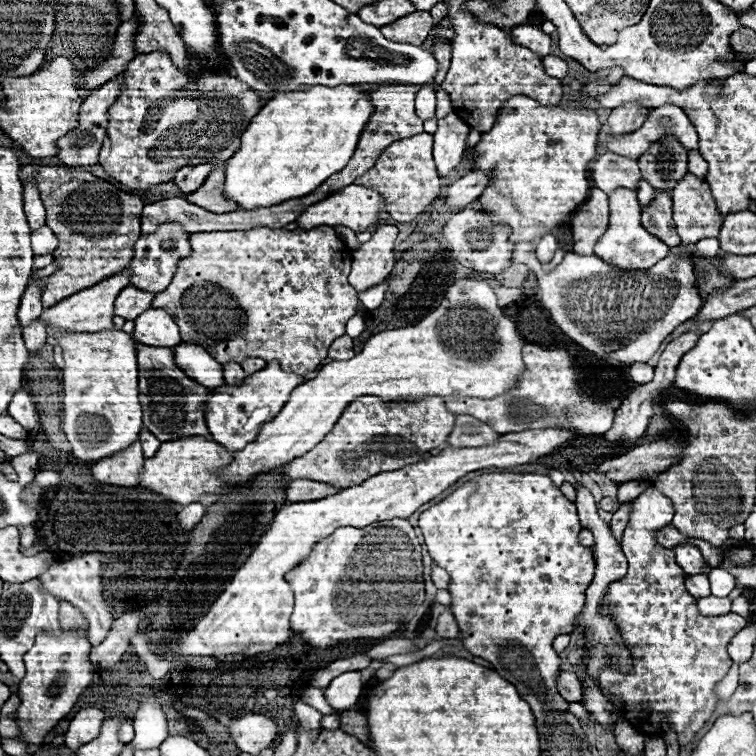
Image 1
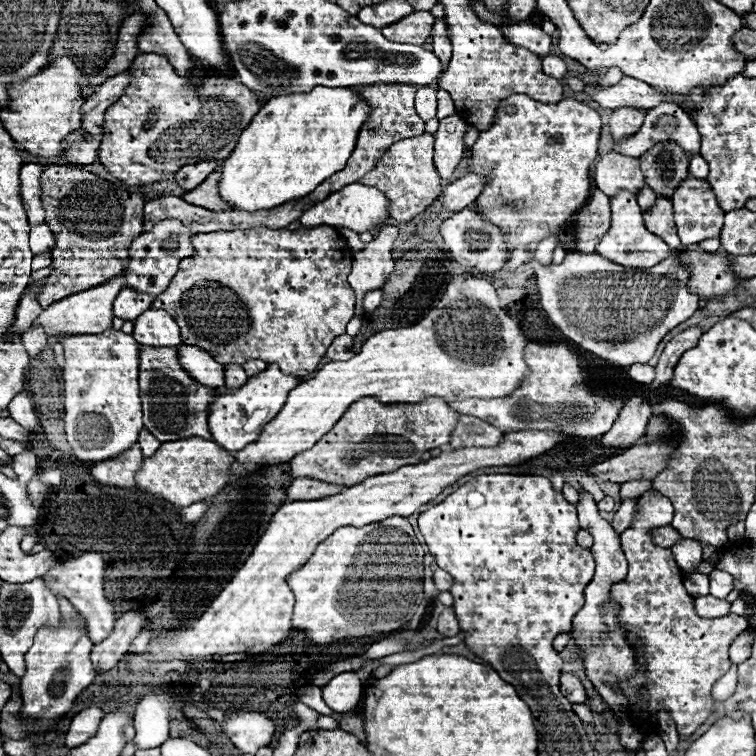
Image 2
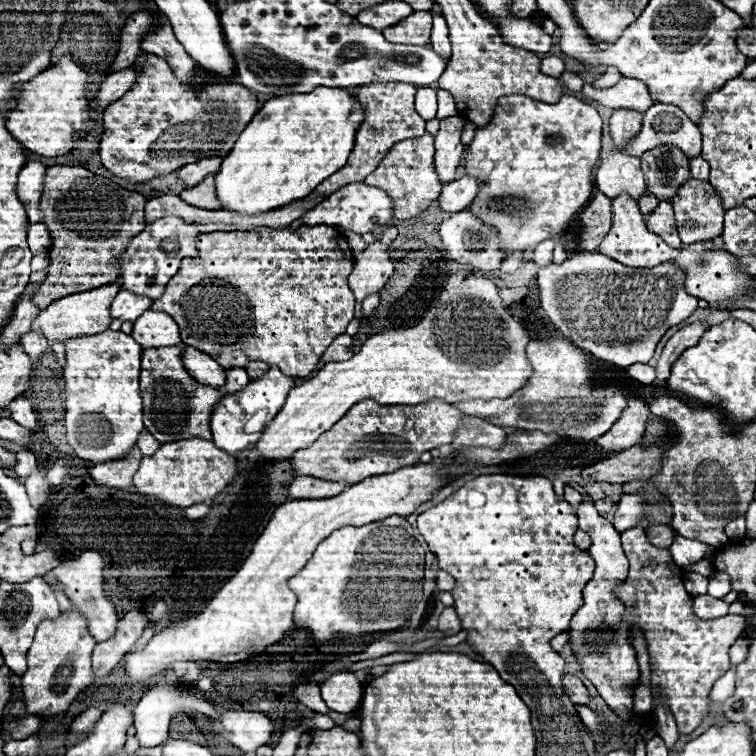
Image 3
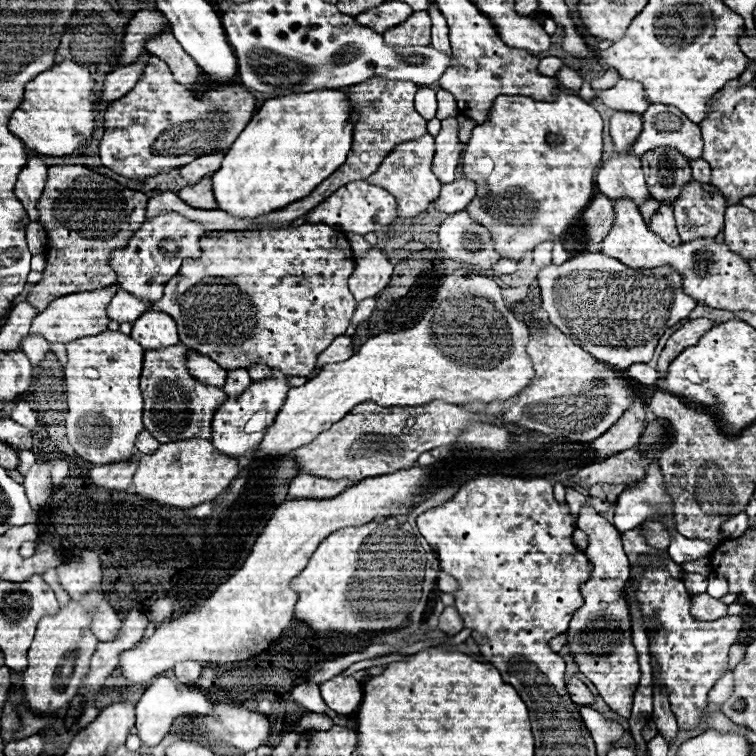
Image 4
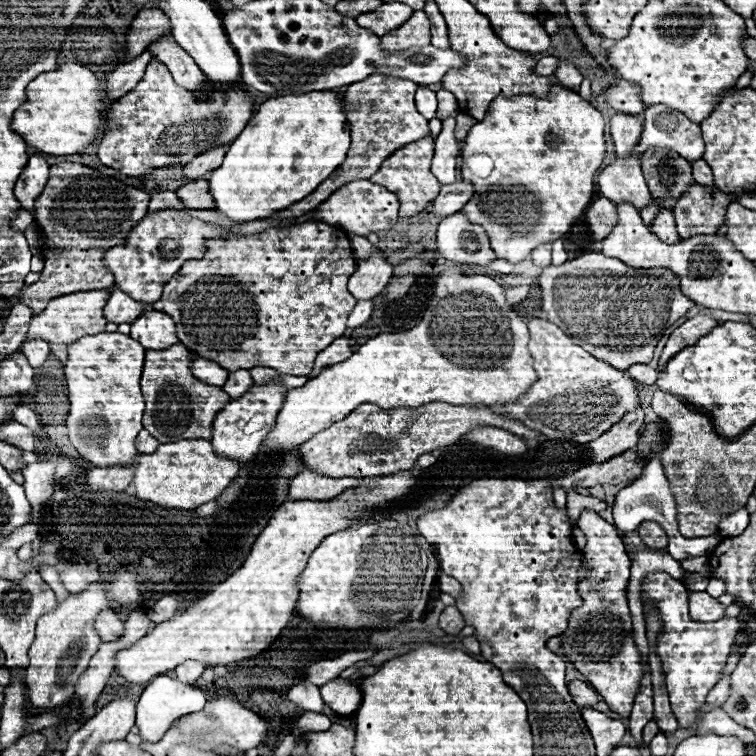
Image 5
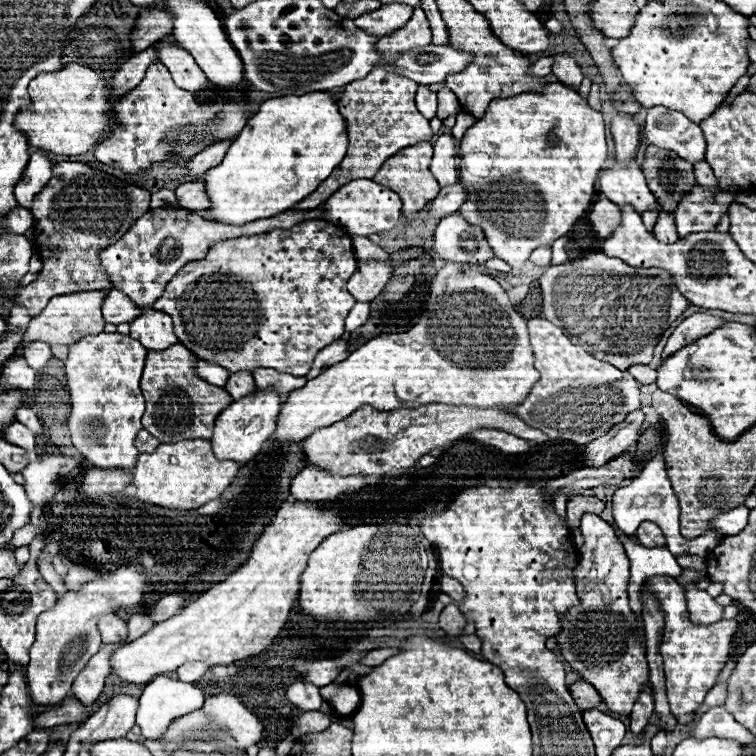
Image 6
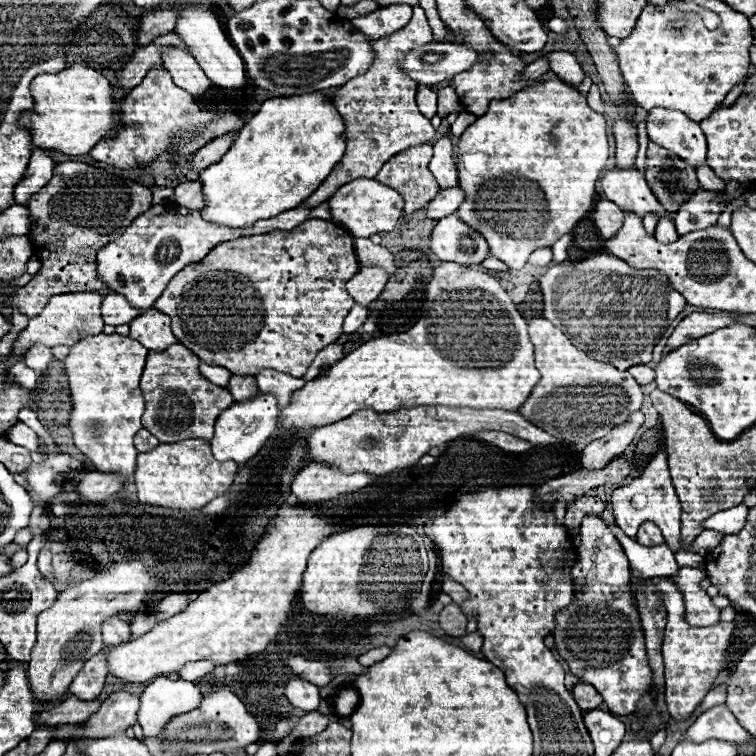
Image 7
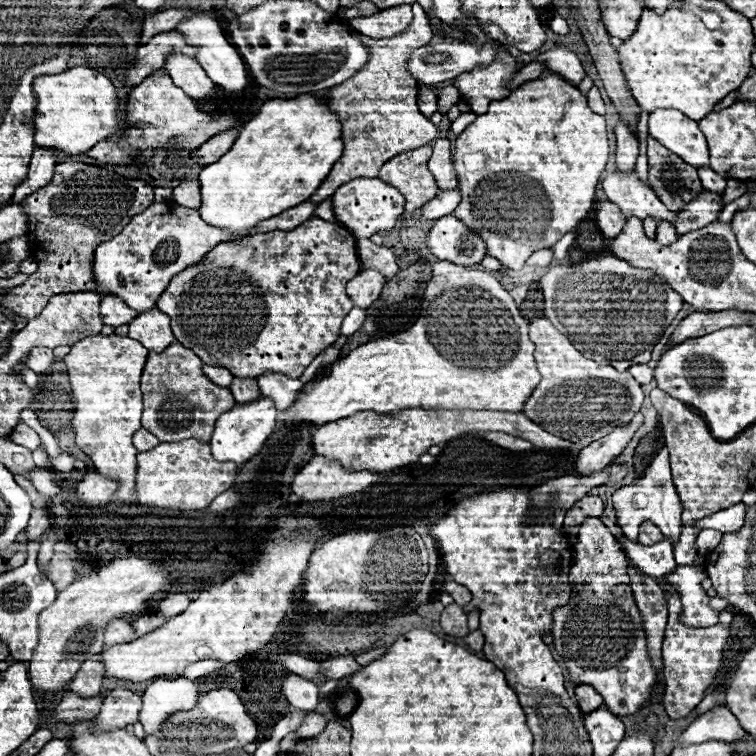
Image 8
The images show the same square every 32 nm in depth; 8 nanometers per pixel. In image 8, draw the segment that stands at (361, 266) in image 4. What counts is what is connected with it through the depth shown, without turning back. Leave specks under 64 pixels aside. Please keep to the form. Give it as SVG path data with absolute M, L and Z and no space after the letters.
M362 268L360 274L356 274L356 278L352 278L346 284L346 292L352 298L354 306L368 308L374 300L378 300L384 284L386 284L386 278L384 274L380 274L380 270Z

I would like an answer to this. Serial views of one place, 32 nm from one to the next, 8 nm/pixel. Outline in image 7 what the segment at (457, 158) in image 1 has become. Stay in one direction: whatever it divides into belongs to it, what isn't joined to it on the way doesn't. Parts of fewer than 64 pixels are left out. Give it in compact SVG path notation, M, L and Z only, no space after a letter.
M442 136L434 144L434 156L430 160L430 172L438 180L440 188L456 186L458 184L458 170L456 170L456 158L454 158L454 144L450 136Z

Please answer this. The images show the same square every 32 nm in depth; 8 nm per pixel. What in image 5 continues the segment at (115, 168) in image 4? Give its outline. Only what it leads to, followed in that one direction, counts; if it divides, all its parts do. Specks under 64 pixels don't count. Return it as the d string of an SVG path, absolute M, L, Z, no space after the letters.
M152 58L138 86L124 98L112 102L108 110L108 130L96 156L104 166L132 178L152 174L156 168L188 164L196 154L204 154L204 150L212 146L232 144L252 118L252 106L252 98L240 86L214 90L206 100L198 100L194 92L176 86L164 62Z

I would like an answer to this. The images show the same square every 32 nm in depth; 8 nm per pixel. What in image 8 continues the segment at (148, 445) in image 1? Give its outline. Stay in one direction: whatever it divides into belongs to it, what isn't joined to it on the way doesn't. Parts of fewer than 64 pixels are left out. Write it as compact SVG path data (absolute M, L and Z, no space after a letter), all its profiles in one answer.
M138 430L136 434L134 434L134 446L138 450L138 452L146 452L146 450L152 450L152 448L156 448L160 442L148 432L148 430Z

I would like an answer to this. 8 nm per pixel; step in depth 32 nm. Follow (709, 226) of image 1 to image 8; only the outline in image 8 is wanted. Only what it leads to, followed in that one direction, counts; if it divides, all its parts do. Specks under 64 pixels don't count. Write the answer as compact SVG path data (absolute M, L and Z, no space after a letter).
M700 192L692 202L688 202L688 206L684 206L684 210L678 212L678 218L674 222L678 234L686 234L698 228L708 226L710 222L718 220L718 214L722 212L724 202L722 202L722 194L712 194L712 192Z

